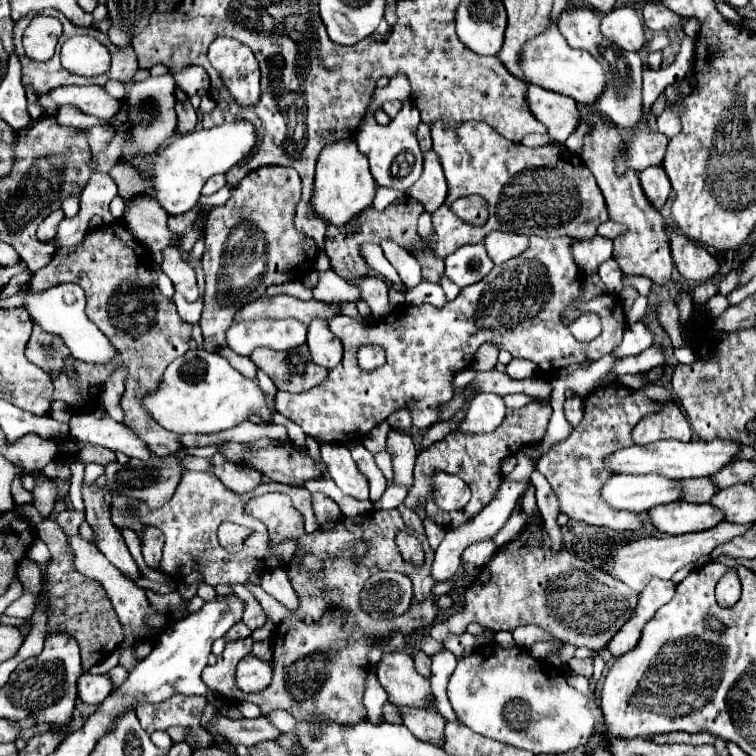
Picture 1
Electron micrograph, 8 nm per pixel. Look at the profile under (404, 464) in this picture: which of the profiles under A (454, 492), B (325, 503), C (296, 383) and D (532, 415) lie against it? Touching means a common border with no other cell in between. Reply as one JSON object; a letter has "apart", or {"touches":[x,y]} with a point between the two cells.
{"A":"apart","B":"apart","C":"apart","D":{"touches":[413,470]}}

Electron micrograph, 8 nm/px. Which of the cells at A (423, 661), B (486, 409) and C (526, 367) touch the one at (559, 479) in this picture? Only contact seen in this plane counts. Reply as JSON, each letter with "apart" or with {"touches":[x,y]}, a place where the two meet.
{"A":"apart","B":"apart","C":"apart"}

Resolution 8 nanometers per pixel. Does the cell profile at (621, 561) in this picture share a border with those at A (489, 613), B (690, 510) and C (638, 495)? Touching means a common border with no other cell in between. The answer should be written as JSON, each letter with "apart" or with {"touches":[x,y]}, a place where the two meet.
{"A":{"touches":[617,579]},"B":{"touches":[694,532]},"C":"apart"}

